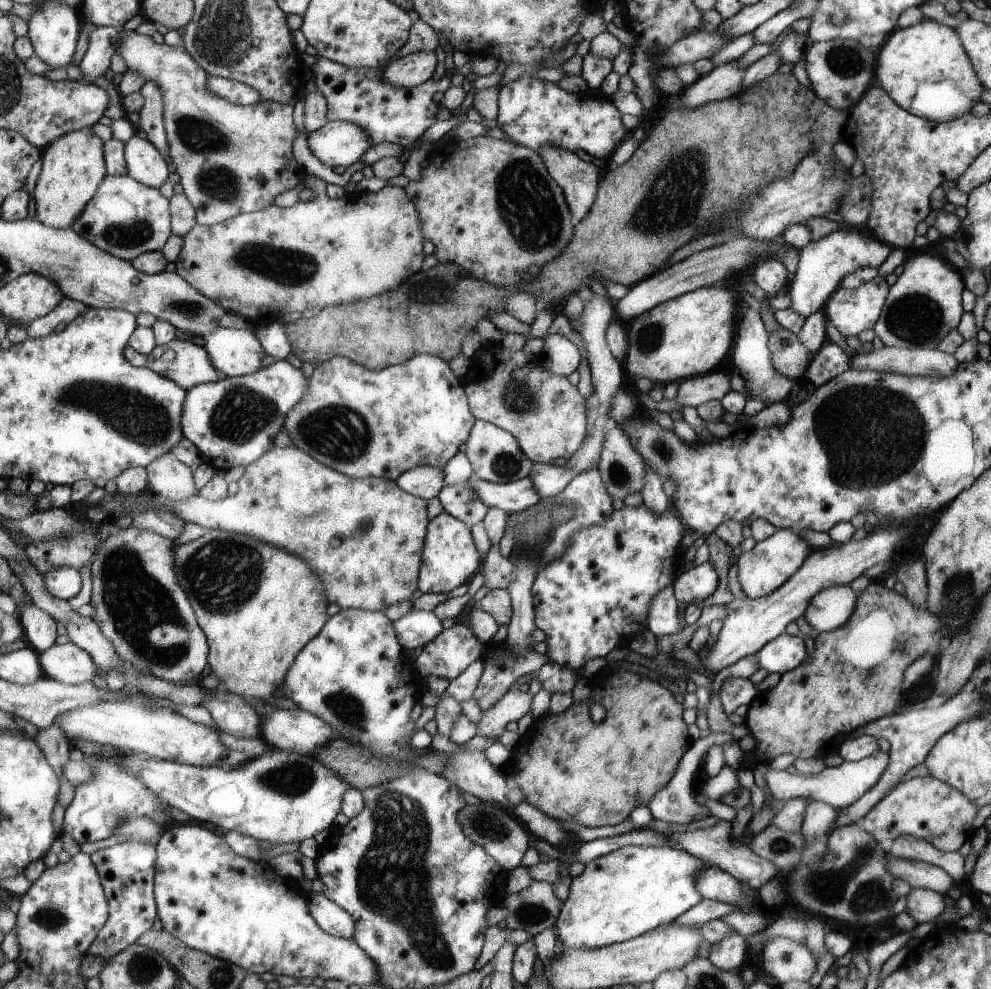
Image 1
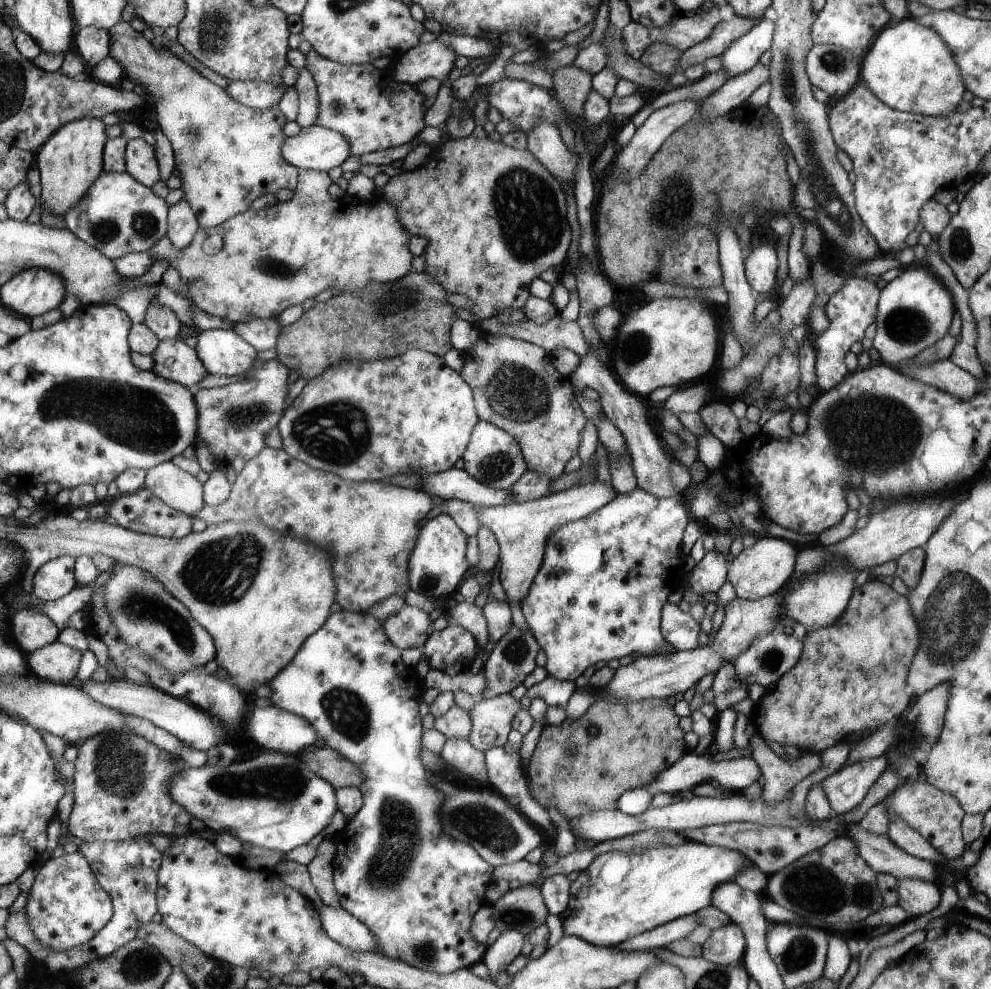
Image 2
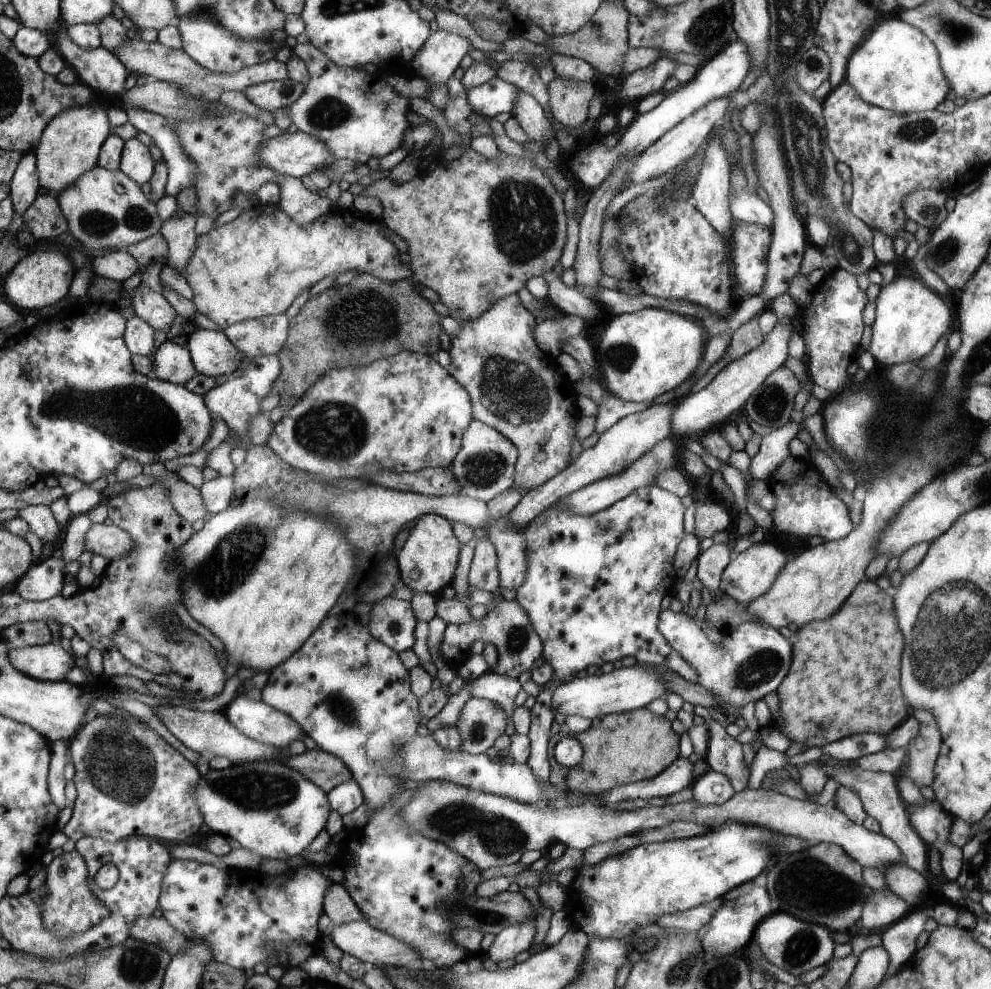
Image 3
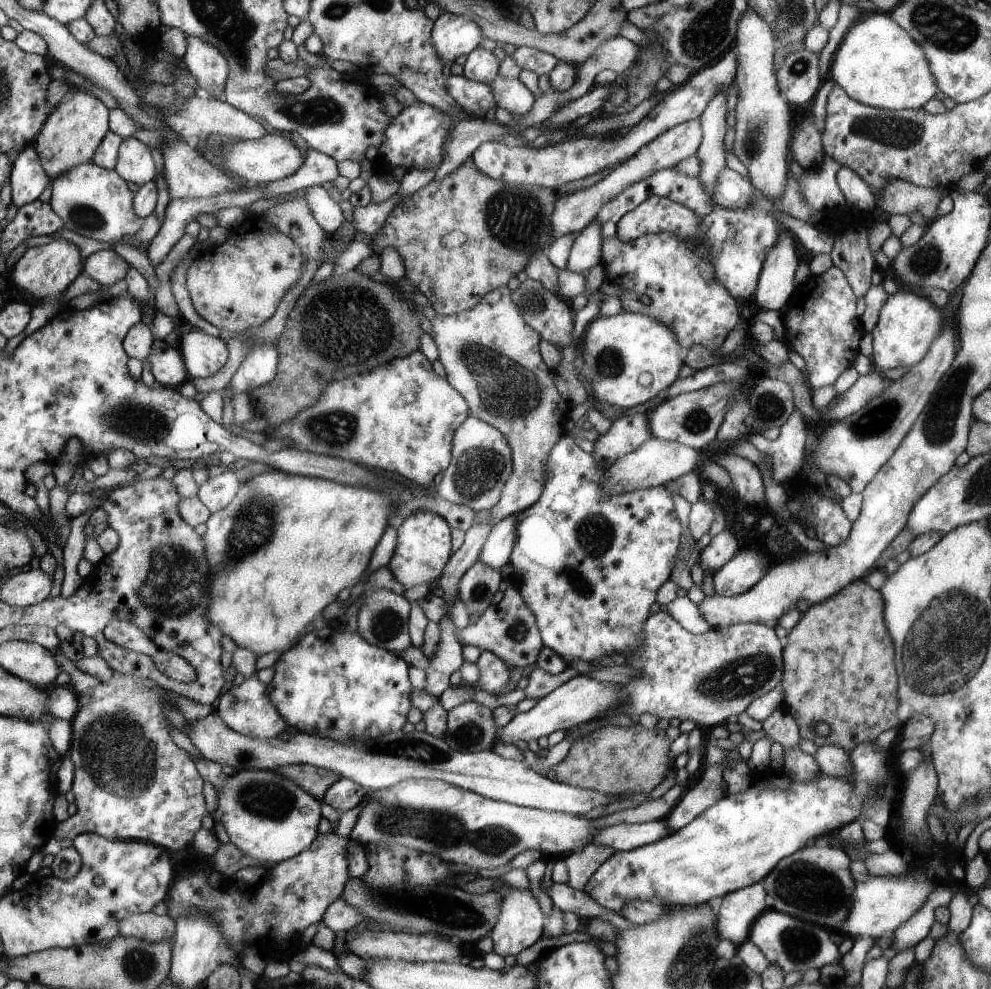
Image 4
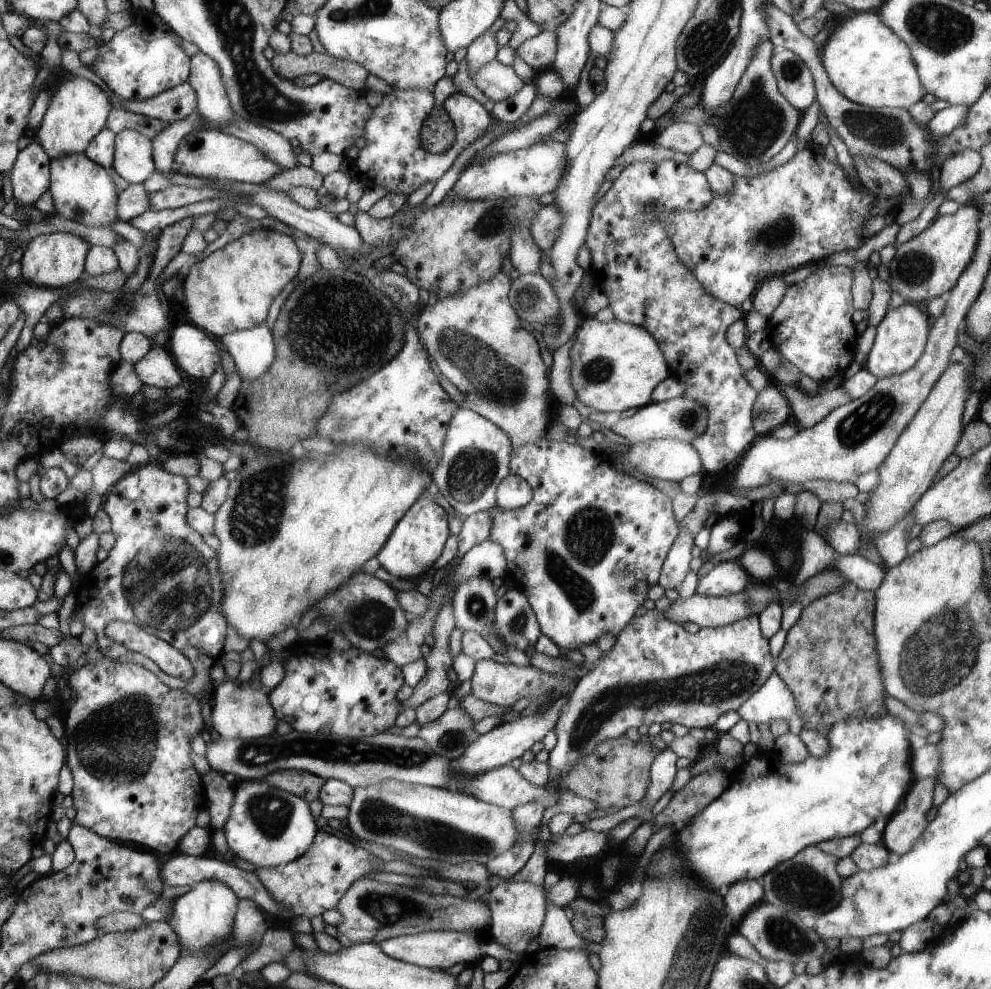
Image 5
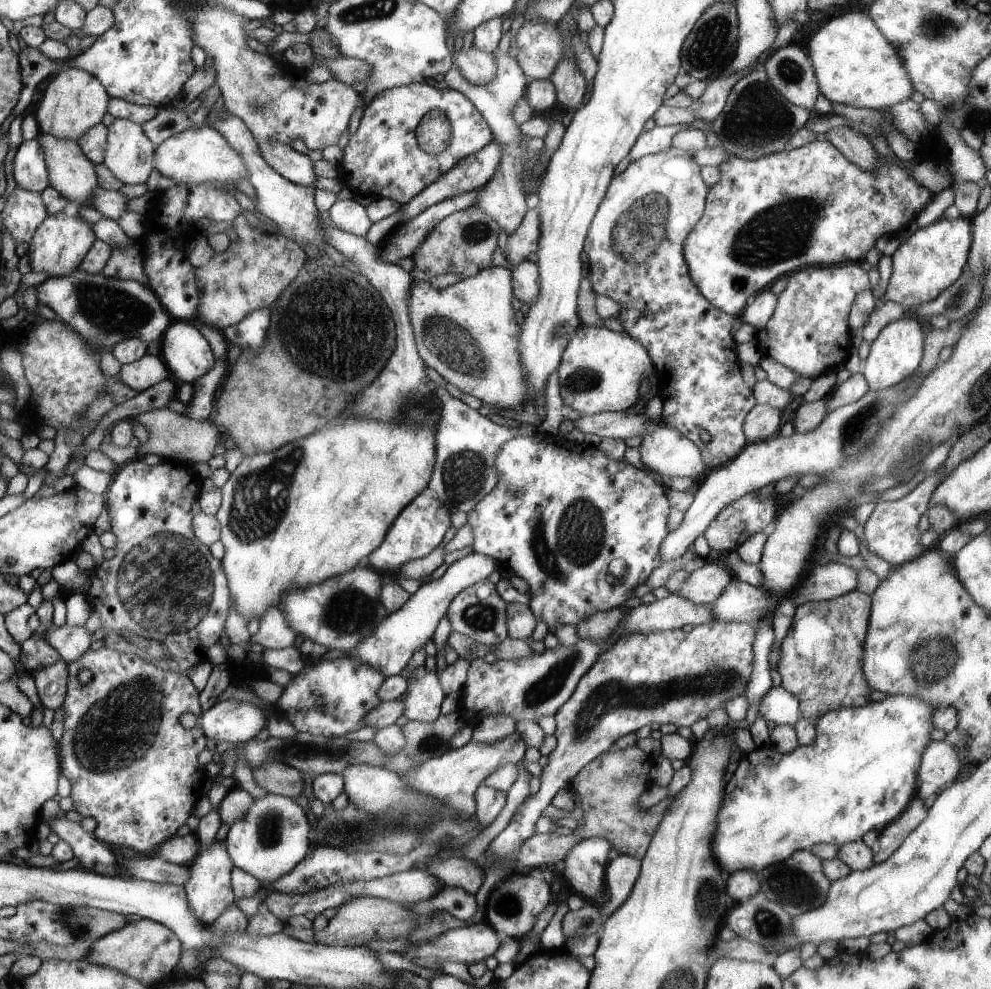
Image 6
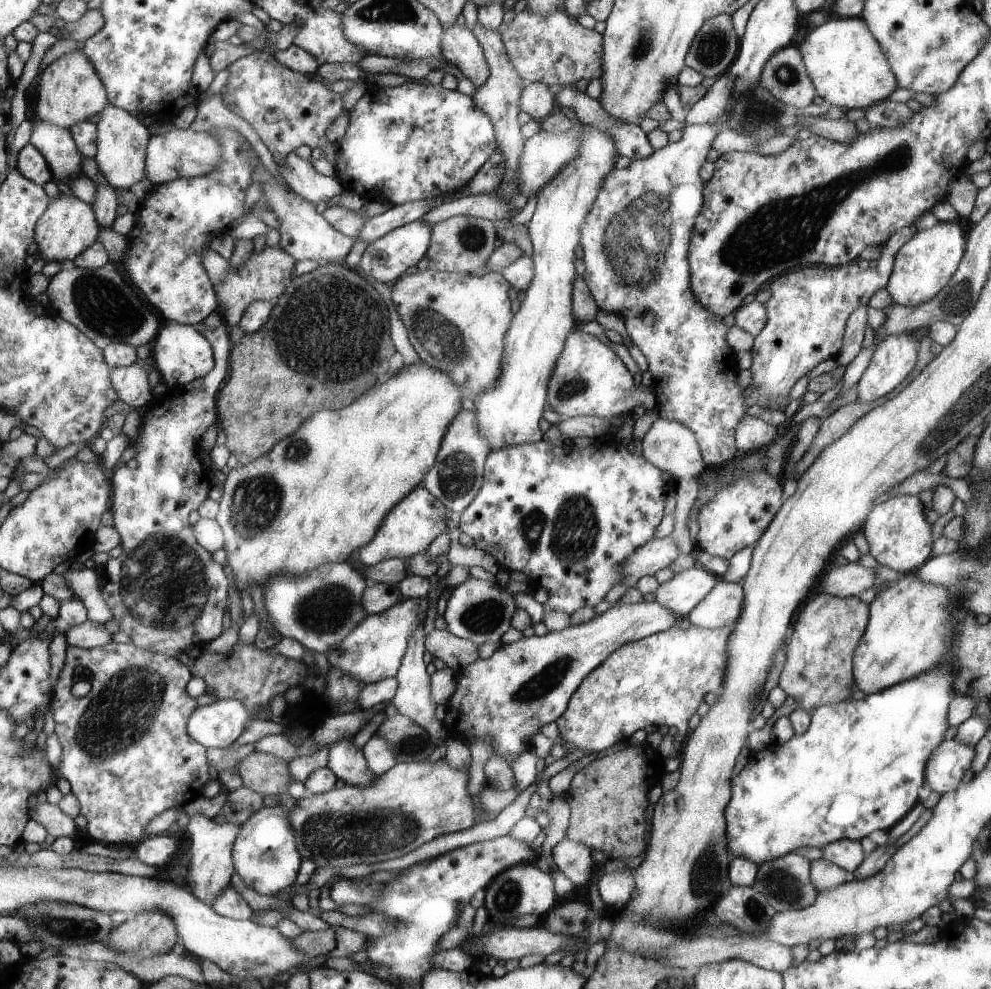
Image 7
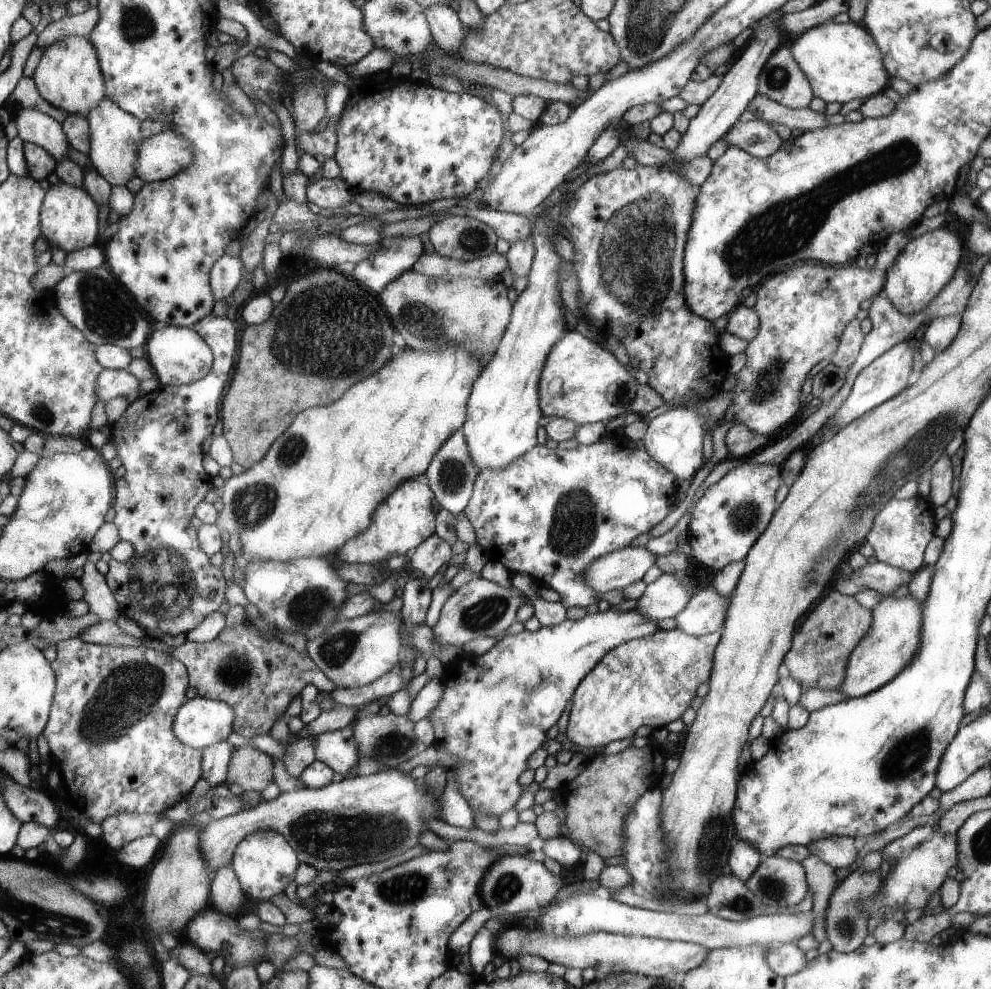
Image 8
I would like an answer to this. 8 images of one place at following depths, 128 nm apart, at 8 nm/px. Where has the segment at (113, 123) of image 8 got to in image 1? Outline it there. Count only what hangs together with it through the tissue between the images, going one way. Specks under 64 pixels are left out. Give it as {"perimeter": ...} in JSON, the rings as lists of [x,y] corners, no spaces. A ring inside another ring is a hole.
{"perimeter":[[[136,134],[125,142],[125,162],[127,174],[145,186],[158,189],[168,180],[169,168],[160,151],[147,139],[141,139]]]}

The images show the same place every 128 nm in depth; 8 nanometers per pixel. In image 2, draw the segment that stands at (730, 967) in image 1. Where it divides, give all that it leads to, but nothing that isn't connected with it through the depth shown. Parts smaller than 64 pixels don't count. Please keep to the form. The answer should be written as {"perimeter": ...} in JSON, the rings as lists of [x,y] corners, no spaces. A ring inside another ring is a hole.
{"perimeter":[[[729,922],[722,927],[711,930],[708,939],[703,942],[702,957],[705,960],[720,964],[731,965],[741,961],[742,954],[745,950],[745,939],[739,926]],[[713,944],[721,944],[719,952],[713,952]]]}

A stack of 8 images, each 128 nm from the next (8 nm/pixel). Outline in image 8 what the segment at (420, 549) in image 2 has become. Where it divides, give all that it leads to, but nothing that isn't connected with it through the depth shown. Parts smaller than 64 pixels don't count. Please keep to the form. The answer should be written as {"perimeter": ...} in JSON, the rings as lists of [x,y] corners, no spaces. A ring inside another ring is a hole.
{"perimeter":[[[413,479],[403,481],[388,497],[376,506],[371,518],[371,525],[363,533],[350,538],[337,551],[339,558],[349,564],[367,564],[385,562],[392,556],[405,555],[434,533],[436,510],[432,507],[435,492],[421,482]]]}

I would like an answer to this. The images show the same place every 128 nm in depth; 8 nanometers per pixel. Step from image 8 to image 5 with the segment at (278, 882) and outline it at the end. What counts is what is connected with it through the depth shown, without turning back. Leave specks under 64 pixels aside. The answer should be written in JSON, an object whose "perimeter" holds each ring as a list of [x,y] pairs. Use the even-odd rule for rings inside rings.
{"perimeter":[[[263,780],[236,781],[233,785],[230,813],[222,832],[235,859],[253,864],[257,869],[287,864],[307,850],[317,831],[308,802],[304,799],[270,787]]]}

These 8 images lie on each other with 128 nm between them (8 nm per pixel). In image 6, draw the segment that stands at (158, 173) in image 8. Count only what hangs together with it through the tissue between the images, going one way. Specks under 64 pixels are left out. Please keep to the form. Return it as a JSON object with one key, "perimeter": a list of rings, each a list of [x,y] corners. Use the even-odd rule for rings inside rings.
{"perimeter":[[[207,124],[172,134],[162,140],[152,154],[152,168],[177,183],[199,184],[203,181],[239,181],[248,176],[244,159],[220,133]]]}

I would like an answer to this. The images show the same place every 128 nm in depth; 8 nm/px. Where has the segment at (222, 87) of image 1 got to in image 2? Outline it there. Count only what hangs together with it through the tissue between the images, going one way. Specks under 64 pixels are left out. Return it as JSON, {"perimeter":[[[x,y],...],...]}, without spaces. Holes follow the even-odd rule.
{"perimeter":[[[230,81],[224,90],[238,103],[257,110],[277,105],[286,87],[257,81]]]}

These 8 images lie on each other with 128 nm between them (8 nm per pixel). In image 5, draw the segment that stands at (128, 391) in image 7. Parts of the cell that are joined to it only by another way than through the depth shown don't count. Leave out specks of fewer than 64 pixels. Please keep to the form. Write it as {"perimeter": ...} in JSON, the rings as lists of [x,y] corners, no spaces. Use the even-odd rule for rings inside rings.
{"perimeter":[[[152,345],[148,353],[137,361],[133,368],[136,377],[145,386],[167,390],[187,381],[166,346]]]}

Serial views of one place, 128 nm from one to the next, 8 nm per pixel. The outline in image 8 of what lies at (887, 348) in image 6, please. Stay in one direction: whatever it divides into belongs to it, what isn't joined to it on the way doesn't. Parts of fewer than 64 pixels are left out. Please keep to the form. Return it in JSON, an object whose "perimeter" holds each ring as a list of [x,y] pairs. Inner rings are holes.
{"perimeter":[[[907,340],[894,344],[889,350],[880,354],[873,362],[870,362],[865,368],[859,371],[859,374],[855,377],[853,386],[847,398],[840,404],[840,407],[824,422],[822,428],[813,436],[809,438],[809,442],[806,446],[813,445],[823,438],[827,438],[835,432],[831,430],[833,428],[841,428],[848,425],[849,422],[855,421],[857,417],[861,417],[867,413],[874,406],[880,405],[883,401],[889,400],[891,397],[895,397],[901,390],[907,388],[907,376],[909,370],[911,370],[911,348],[907,344]]]}

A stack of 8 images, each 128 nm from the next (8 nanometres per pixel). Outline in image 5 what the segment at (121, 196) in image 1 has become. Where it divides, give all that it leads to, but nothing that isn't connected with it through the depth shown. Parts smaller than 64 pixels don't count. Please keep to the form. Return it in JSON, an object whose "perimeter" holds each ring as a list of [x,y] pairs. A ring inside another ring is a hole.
{"perimeter":[[[71,153],[52,160],[52,184],[50,192],[53,196],[56,213],[77,221],[85,226],[111,226],[117,220],[118,196],[117,184],[109,170],[98,162],[91,160],[86,153]]]}

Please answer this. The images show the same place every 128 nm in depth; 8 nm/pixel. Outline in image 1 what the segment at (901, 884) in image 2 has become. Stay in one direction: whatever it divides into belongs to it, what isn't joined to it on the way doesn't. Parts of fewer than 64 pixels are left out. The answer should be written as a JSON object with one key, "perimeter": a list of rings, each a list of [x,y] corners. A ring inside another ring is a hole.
{"perimeter":[[[911,887],[906,896],[904,910],[917,924],[934,921],[945,908],[943,894],[931,889]]]}

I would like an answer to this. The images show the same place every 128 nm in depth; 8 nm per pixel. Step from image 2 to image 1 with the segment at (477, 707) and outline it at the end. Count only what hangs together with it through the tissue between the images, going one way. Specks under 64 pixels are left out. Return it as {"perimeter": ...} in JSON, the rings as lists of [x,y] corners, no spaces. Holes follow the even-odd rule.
{"perimeter":[[[507,691],[490,709],[482,711],[481,719],[476,725],[476,734],[499,738],[507,722],[517,721],[528,714],[531,698],[533,695],[529,691]]]}

